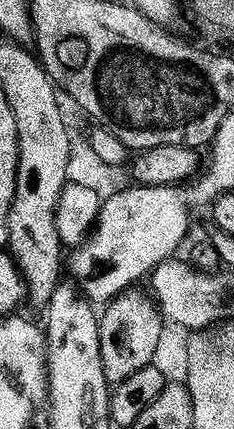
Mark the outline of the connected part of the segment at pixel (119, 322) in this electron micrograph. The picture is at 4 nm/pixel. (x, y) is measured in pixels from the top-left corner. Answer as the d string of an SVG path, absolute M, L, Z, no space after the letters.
M128 288L123 293L112 298L110 302L102 307L103 314L98 315L100 332L101 364L104 366L104 375L108 383L116 384L125 380L135 372L152 365L156 361L155 353L159 350L159 341L163 338L163 326L165 319L159 313L159 307L155 305L155 299L150 293L137 290L139 288Z

